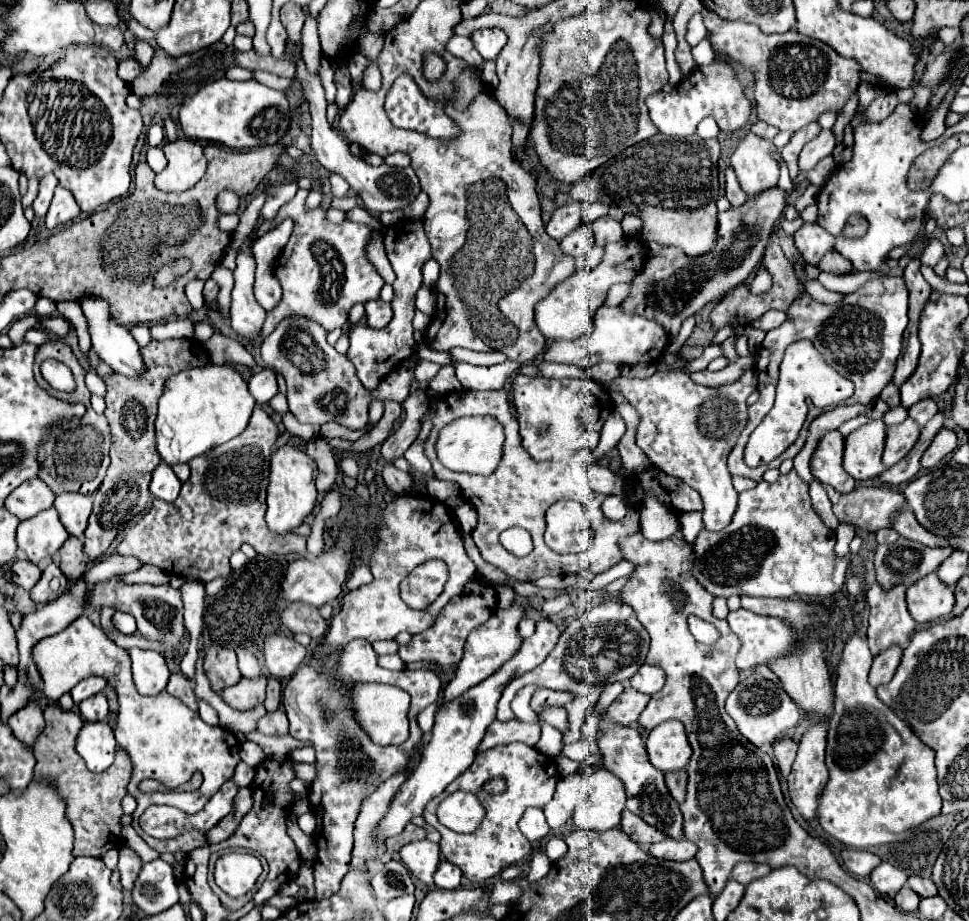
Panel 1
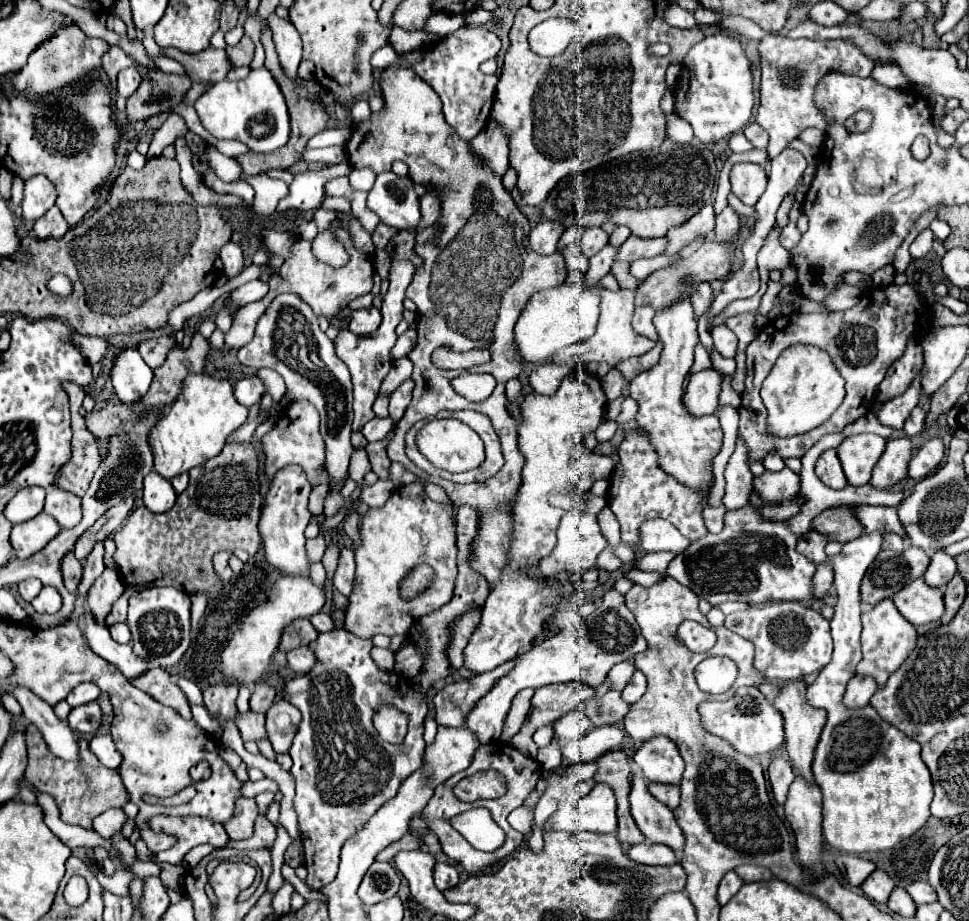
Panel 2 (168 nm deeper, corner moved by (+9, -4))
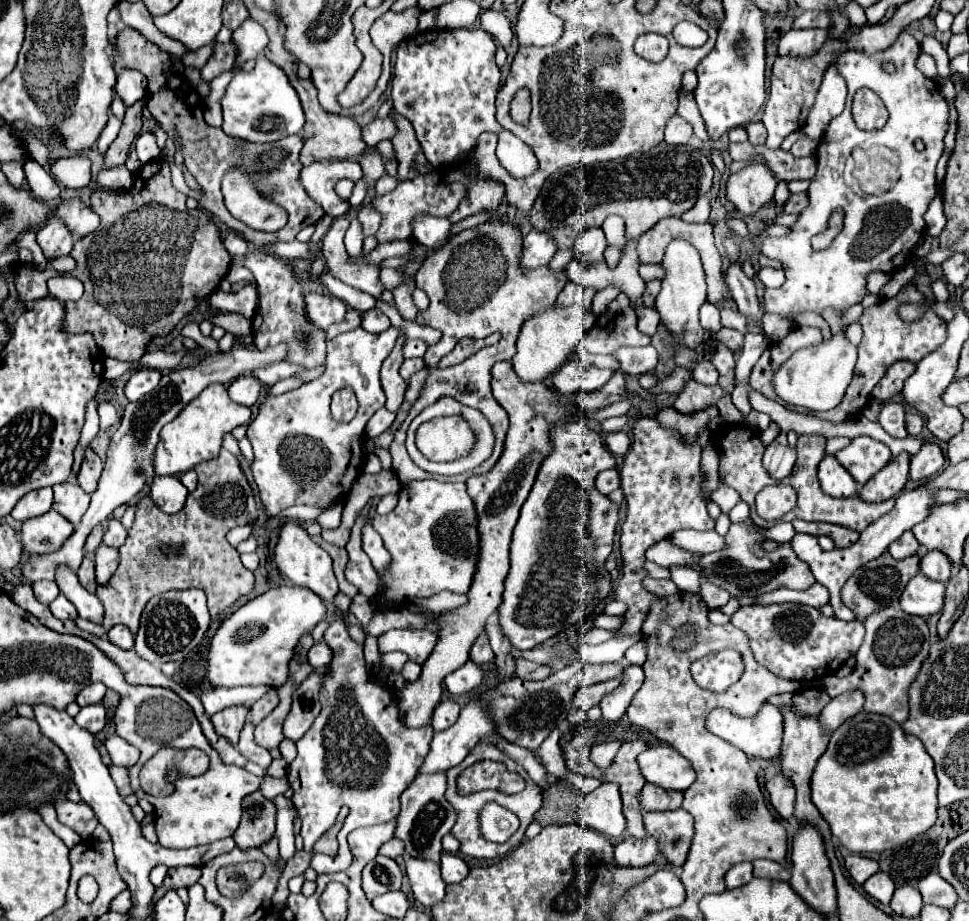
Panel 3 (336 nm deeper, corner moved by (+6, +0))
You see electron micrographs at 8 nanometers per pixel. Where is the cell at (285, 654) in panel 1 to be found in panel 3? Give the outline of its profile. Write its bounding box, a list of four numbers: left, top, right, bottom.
[307,641,333,669]

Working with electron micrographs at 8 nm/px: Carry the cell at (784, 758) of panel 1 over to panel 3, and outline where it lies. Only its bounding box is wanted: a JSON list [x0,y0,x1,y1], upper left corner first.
[765,773,795,819]

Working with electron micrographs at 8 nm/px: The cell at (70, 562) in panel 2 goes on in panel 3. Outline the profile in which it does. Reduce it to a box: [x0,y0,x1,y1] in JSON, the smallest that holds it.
[77,557,97,593]

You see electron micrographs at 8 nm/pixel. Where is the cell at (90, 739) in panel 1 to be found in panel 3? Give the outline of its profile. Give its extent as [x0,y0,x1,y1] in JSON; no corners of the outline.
[105,735,137,767]

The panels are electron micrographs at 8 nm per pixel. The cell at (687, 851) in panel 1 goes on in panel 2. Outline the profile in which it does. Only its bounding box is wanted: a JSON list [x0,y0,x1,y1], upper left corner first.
[626,843,676,865]

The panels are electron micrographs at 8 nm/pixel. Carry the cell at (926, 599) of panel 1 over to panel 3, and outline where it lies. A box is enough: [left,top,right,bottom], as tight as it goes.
[899,573,945,617]

